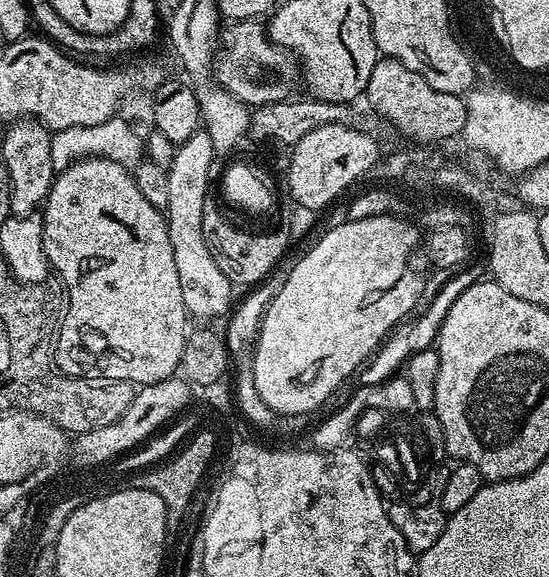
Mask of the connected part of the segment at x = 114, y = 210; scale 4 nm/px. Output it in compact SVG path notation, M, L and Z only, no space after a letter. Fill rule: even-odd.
M82 157L80 160L74 161L72 164L66 166L65 169L60 170L53 178L53 185L49 188L49 194L45 196L43 202L43 216L41 219L43 223L43 251L45 257L49 261L50 270L57 271L58 275L65 280L65 285L69 288L69 306L65 309L65 318L61 321L61 330L57 333L57 350L53 353L53 361L58 370L64 373L66 377L86 377L87 379L127 379L131 383L135 383L139 387L142 385L154 385L160 381L165 381L167 378L174 376L180 370L181 356L183 355L183 347L185 346L185 339L187 336L187 328L185 329L185 321L187 322L187 314L185 312L185 304L183 303L183 290L179 288L179 274L175 271L175 251L171 251L171 239L169 232L165 226L164 212L155 207L151 207L151 203L147 203L147 199L143 199L143 195L139 192L139 187L135 183L132 172L126 166L120 165L117 162L112 162L111 159L103 157Z

